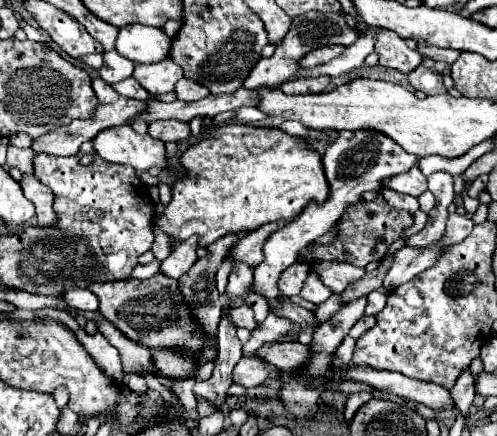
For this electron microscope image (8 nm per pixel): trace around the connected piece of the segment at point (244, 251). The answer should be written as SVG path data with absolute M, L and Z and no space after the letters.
M276 220L272 224L264 224L264 228L258 228L256 232L248 232L234 248L232 248L232 256L230 260L244 260L246 264L252 264L252 266L258 266L260 262L264 262L264 252L262 252L262 246L264 242L268 240L270 234L274 234L276 230L284 228L288 222L284 220Z

